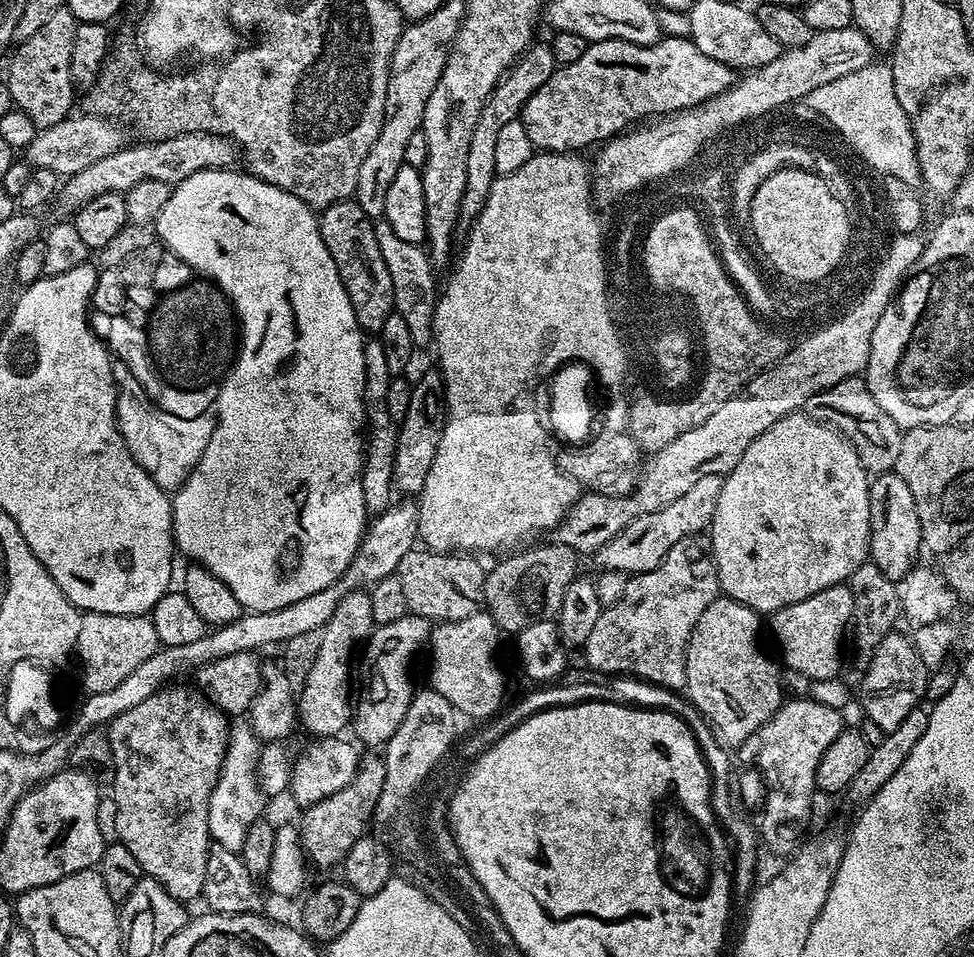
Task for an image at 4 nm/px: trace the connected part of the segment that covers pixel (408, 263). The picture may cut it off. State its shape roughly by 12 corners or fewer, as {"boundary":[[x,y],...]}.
{"boundary":[[375,221],[394,310],[415,345],[429,343],[438,294],[421,245]]}

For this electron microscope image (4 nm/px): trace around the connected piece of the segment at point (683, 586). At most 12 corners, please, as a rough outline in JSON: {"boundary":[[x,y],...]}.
{"boundary":[[696,536],[627,577],[582,645],[589,669],[684,688],[721,595]]}

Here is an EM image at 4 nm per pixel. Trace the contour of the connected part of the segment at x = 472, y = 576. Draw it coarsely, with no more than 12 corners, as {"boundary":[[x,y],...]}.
{"boundary":[[410,550],[394,573],[408,612],[470,618],[485,565],[468,554]]}

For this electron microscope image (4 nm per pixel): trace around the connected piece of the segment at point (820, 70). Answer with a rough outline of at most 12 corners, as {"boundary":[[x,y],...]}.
{"boundary":[[859,28],[813,31],[703,105],[612,137],[597,201],[659,181],[727,128],[868,67]]}

